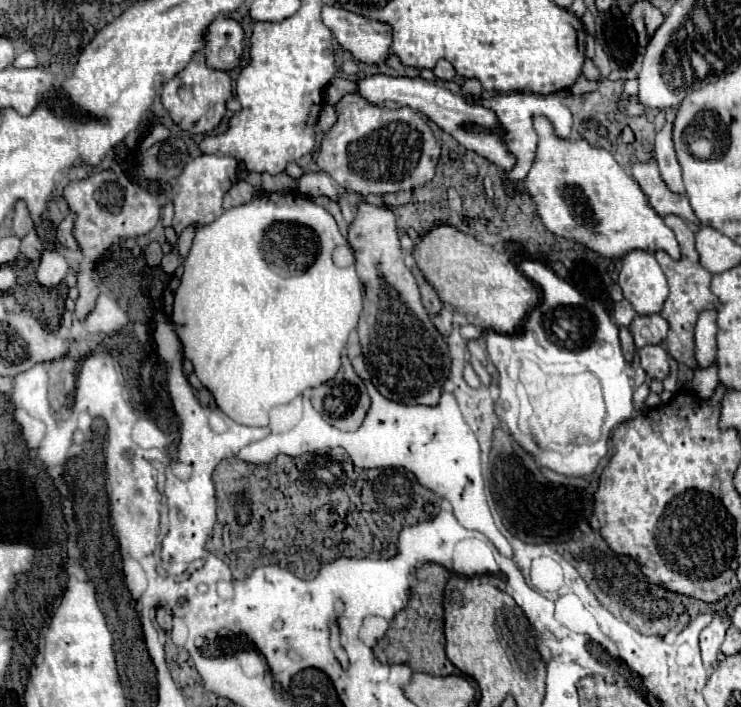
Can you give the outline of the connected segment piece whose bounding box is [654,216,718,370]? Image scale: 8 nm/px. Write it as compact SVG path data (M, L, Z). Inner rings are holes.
M666 216L664 222L676 232L676 238L680 242L680 250L682 250L682 260L674 262L668 254L654 254L666 280L668 280L668 286L670 286L670 294L666 298L666 304L660 312L662 318L668 320L670 324L670 332L668 332L668 340L666 340L666 348L670 352L670 356L680 362L680 364L686 364L688 368L696 370L698 364L696 364L696 356L694 356L694 326L696 326L696 318L700 312L704 310L714 310L718 308L718 298L710 292L710 280L712 280L712 274L700 266L698 262L698 252L696 252L696 246L694 246L694 232L686 226L686 222L678 216Z

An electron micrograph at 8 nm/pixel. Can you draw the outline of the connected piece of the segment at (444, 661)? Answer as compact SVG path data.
M424 564L416 570L416 586L410 594L410 604L402 608L386 632L388 662L406 664L414 672L426 672L430 676L448 676L456 674L456 666L444 654L444 608L442 596L450 574L438 564Z

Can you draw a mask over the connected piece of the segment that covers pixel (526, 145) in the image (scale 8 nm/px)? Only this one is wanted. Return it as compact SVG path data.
M512 92L512 94L496 94L492 98L482 98L478 100L478 104L486 106L486 108L492 108L496 114L498 114L498 120L502 122L502 128L506 130L506 144L510 148L510 152L518 158L518 164L514 166L514 170L506 172L504 174L504 180L510 182L510 190L518 188L522 184L522 178L526 178L530 166L532 166L532 160L534 160L534 154L536 154L536 144L538 144L538 136L534 134L534 126L532 126L532 118L538 116L538 114L544 114L550 118L550 122L554 124L554 130L558 136L562 138L568 138L570 136L570 130L572 130L572 114L570 110L562 104L562 98L558 94L548 94L548 96L540 96L540 94L526 94L526 92Z

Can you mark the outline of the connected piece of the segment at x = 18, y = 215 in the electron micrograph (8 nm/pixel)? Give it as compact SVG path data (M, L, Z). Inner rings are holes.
M18 202L16 208L14 208L14 226L12 226L12 230L14 230L16 238L24 238L32 230L32 218L30 218L24 202Z

